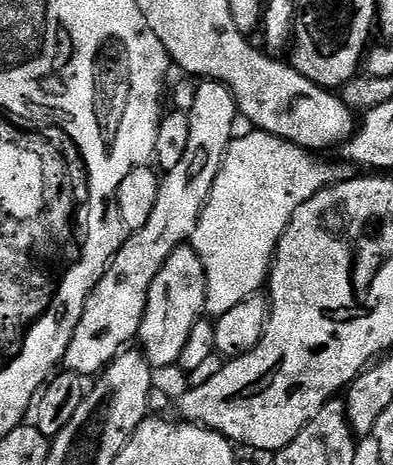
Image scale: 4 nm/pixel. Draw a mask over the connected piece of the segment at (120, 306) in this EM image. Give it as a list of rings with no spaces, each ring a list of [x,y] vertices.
[[[203,80],[197,88],[195,102],[188,113],[191,125],[188,145],[180,163],[166,171],[159,180],[156,207],[152,207],[148,223],[133,230],[110,258],[104,275],[88,295],[84,315],[80,315],[80,323],[72,335],[72,343],[68,343],[65,368],[71,373],[78,373],[83,379],[101,374],[129,346],[126,344],[137,338],[152,279],[160,275],[160,267],[164,267],[168,255],[187,244],[196,231],[196,223],[204,211],[212,183],[216,183],[224,155],[235,136],[234,120],[239,120],[240,114],[229,87],[218,81]]]

